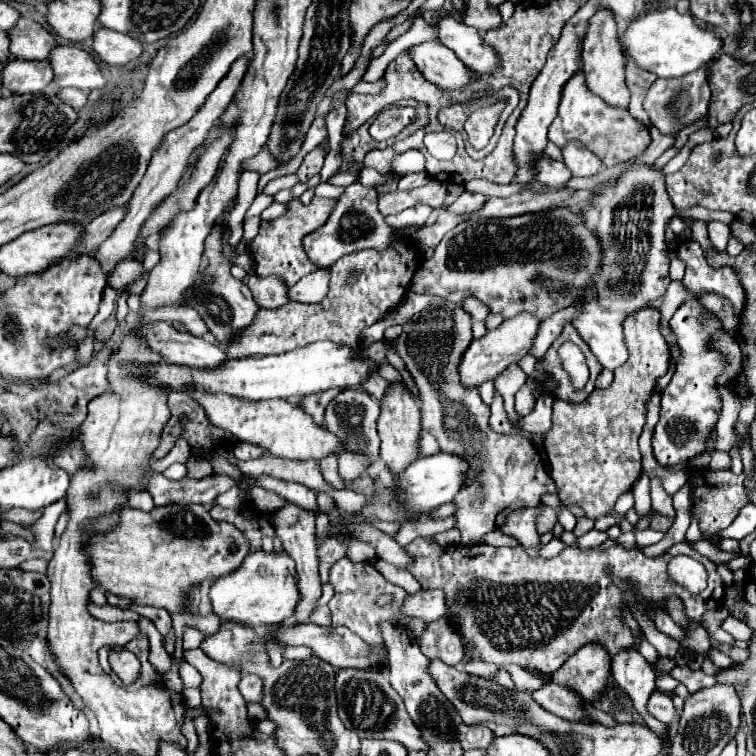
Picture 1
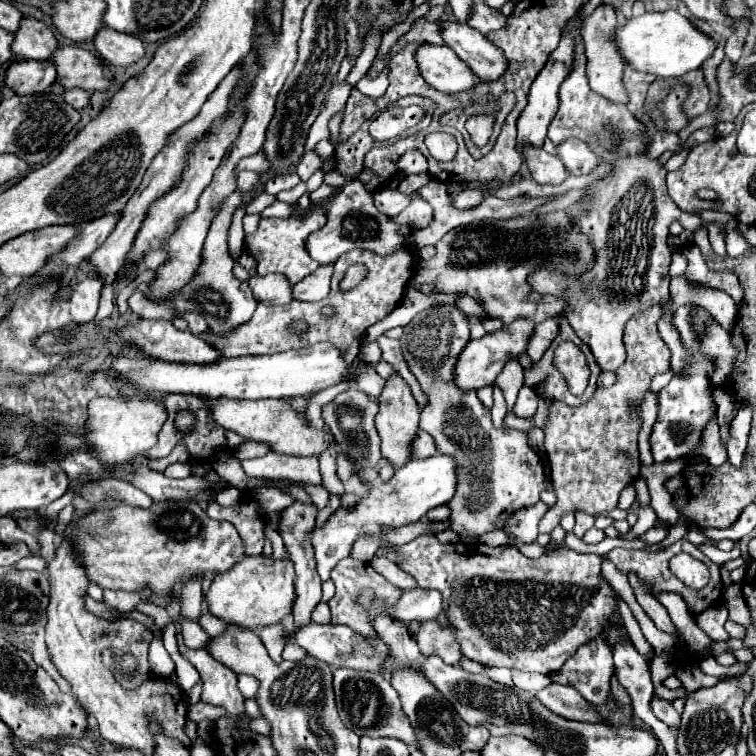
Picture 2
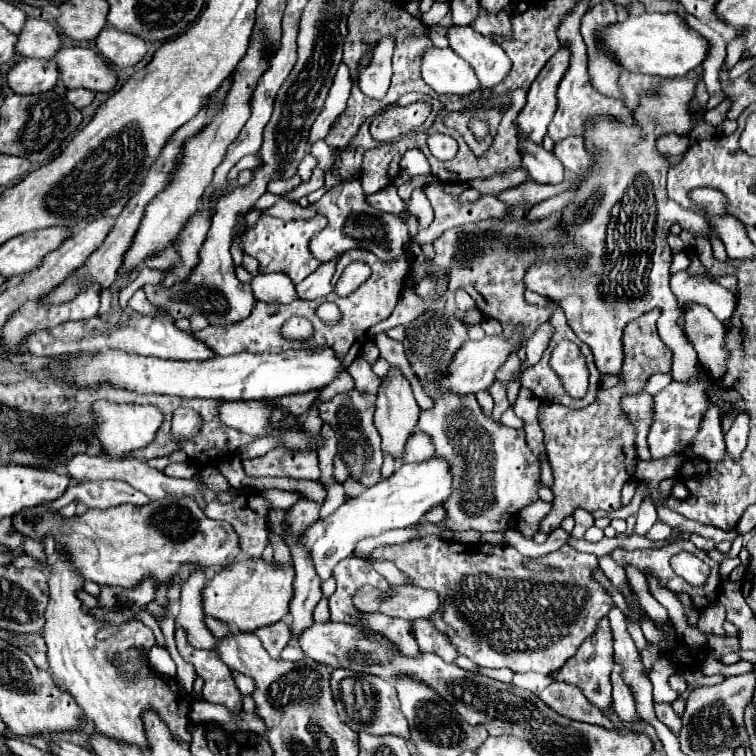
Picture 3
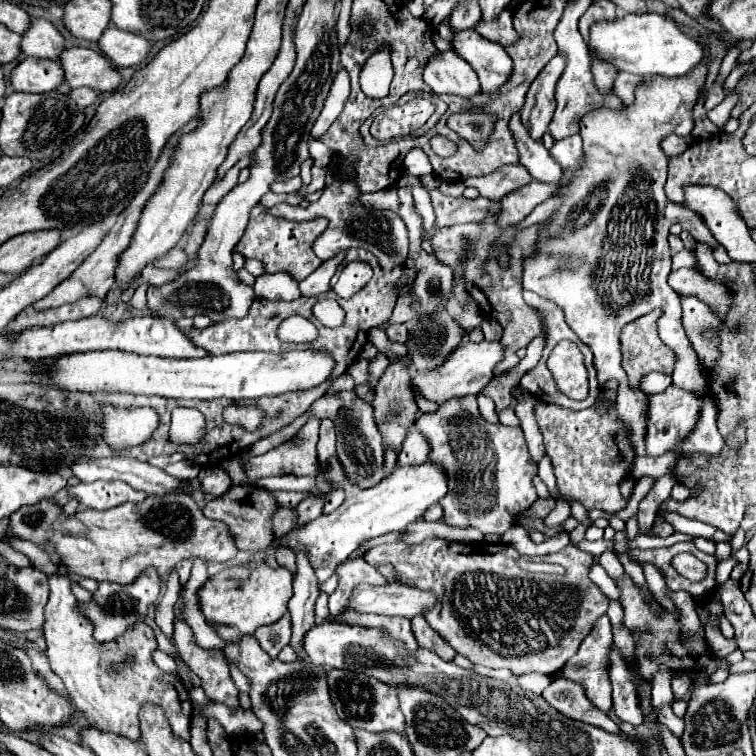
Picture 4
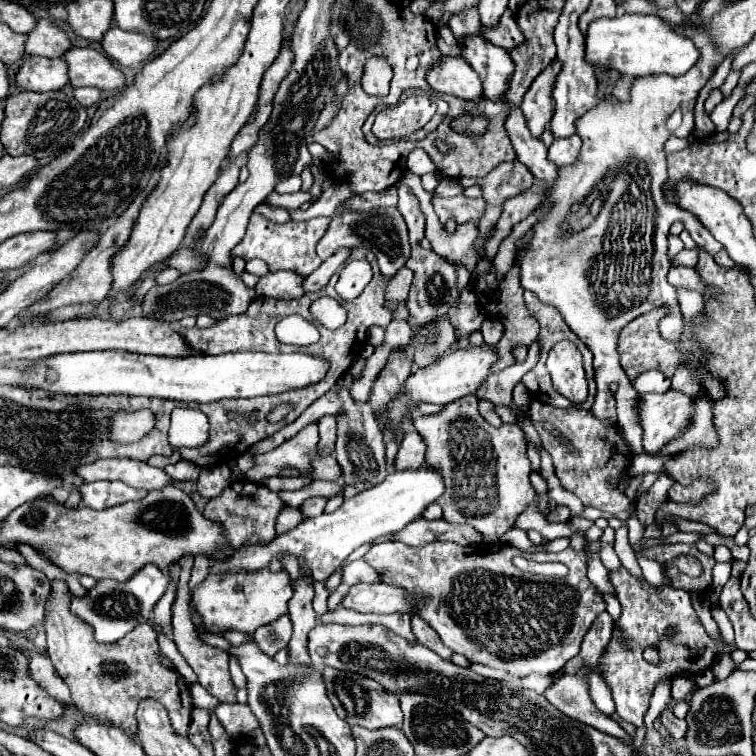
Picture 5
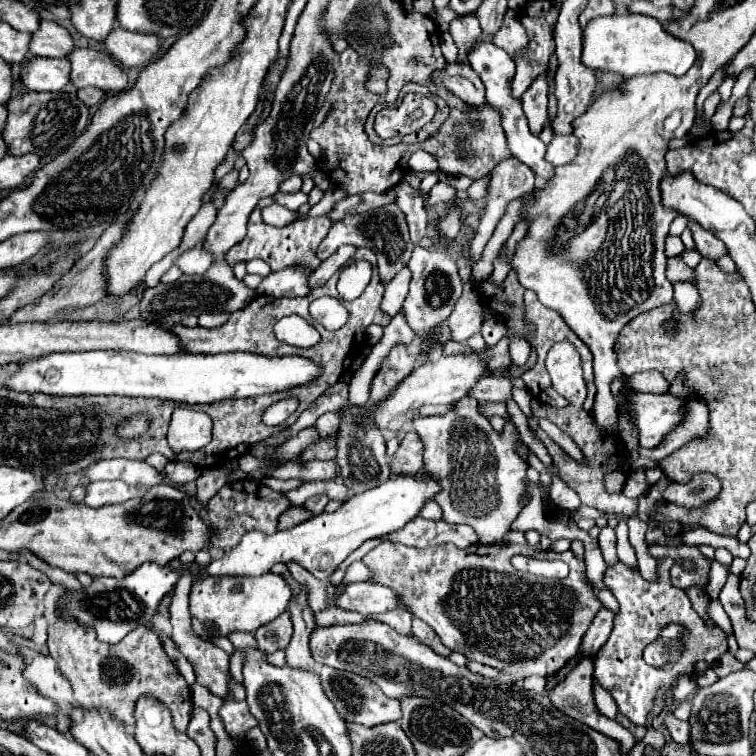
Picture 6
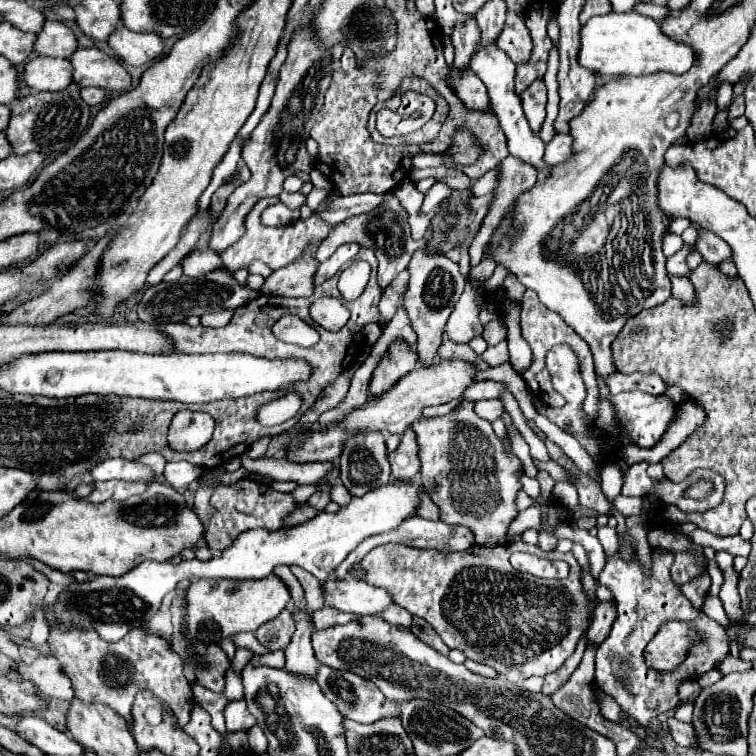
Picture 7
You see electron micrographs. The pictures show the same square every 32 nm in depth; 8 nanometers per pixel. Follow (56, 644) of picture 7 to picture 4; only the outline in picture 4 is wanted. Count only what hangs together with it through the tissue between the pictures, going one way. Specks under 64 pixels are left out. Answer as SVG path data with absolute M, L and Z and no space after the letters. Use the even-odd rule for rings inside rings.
M58 566L58 574L50 576L50 600L46 604L46 622L44 622L44 638L46 638L46 656L50 660L50 668L52 672L64 682L72 702L76 704L76 708L92 720L92 724L96 724L98 730L102 732L114 732L118 736L124 736L132 742L138 742L142 736L140 732L140 720L138 720L138 712L146 702L152 702L156 706L160 706L166 714L166 720L172 728L172 732L184 740L190 740L190 714L192 714L192 698L188 688L182 684L182 680L176 674L166 674L162 672L154 662L152 662L152 650L156 648L156 638L150 626L146 626L144 622L136 622L134 626L128 628L128 632L124 632L122 636L114 638L112 642L98 642L94 640L94 624L92 620L88 620L86 616L82 616L76 608L78 600L72 594L72 584L76 582L72 578L72 574L60 566ZM126 654L134 654L134 664L128 666Z

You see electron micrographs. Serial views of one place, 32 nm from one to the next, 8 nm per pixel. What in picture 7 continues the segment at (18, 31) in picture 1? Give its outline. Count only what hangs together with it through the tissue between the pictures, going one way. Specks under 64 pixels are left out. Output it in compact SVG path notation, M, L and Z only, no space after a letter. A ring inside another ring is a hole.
M46 20L42 30L36 34L34 42L34 54L38 56L54 56L54 58L68 58L76 50L76 38L74 34L56 20Z

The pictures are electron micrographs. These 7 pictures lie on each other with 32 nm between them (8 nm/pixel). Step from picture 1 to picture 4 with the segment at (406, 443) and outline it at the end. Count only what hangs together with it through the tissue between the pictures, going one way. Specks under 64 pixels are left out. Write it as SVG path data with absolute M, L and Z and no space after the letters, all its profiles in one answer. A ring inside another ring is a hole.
M390 364L388 366L384 376L376 384L372 406L374 406L374 416L380 416L380 420L376 418L376 426L384 438L384 448L392 448L396 454L400 454L402 444L408 436L408 430L410 430L410 426L414 426L418 412L420 412L416 406L416 400L412 398L410 376L402 364ZM394 436L396 436L396 440L394 440Z

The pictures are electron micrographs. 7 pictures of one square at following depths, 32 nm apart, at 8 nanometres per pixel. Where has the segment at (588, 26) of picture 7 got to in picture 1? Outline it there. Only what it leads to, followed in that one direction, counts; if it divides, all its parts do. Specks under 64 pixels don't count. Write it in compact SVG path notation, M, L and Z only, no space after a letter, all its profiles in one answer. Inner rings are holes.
M674 8L650 12L632 20L622 36L622 50L634 58L634 62L654 72L660 78L678 78L704 68L722 50L724 42L714 30L706 30L694 22L690 14L680 14Z

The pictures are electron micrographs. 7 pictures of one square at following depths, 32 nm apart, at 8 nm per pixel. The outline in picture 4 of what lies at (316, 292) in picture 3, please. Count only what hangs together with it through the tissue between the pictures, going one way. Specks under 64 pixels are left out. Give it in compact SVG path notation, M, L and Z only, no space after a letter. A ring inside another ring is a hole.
M340 252L340 256L334 256L332 260L326 260L320 264L318 270L314 270L308 278L304 278L298 288L302 292L302 296L306 298L316 298L316 296L322 296L324 292L330 290L330 278L334 276L340 260L344 258L344 252Z

